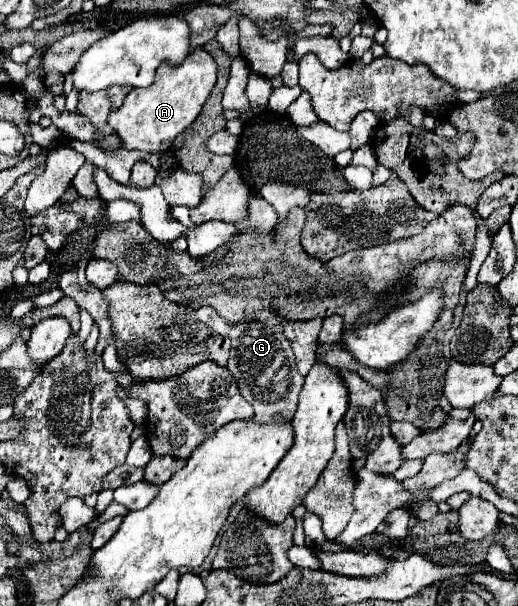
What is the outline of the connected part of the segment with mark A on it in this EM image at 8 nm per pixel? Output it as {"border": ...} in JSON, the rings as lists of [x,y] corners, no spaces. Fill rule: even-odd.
{"border":[[[195,48],[189,58],[185,58],[183,66],[161,64],[155,82],[149,88],[133,88],[125,96],[121,108],[109,114],[109,124],[121,136],[127,150],[165,152],[171,148],[177,134],[193,124],[215,86],[215,78],[217,64],[213,62],[213,56],[203,48]]]}

